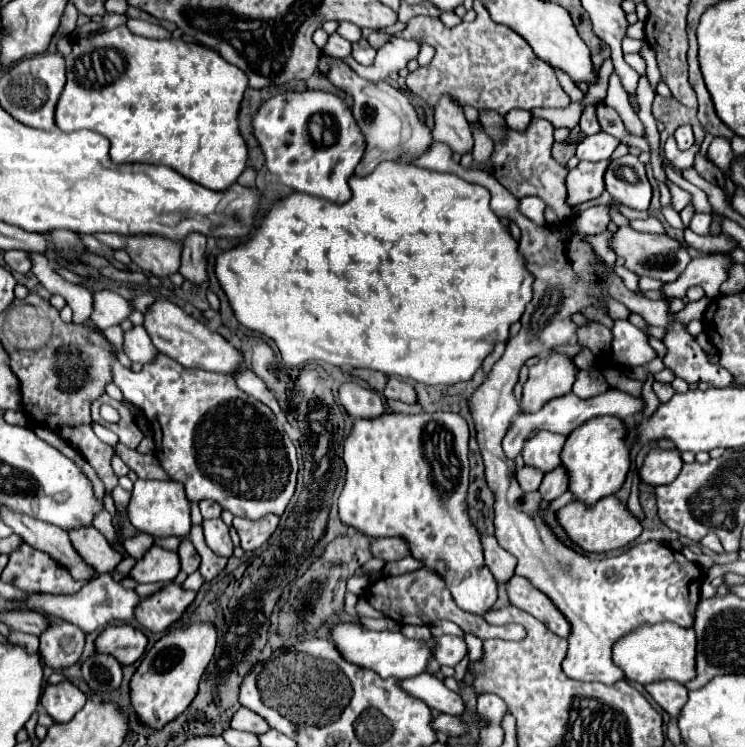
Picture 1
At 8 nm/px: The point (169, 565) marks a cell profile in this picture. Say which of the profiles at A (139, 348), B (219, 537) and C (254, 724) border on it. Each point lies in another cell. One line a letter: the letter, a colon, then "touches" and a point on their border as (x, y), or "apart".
A: apart
B: apart
C: apart

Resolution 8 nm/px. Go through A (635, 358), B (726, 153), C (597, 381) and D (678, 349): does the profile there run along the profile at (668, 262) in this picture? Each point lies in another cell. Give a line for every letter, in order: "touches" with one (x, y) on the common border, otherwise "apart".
A: apart
B: apart
C: apart
D: apart

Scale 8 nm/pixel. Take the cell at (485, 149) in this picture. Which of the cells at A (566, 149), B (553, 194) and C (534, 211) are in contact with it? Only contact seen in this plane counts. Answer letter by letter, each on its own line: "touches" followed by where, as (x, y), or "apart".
A: apart
B: touches (490, 156)
C: apart

